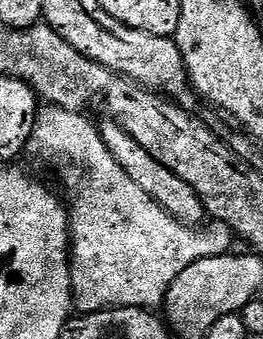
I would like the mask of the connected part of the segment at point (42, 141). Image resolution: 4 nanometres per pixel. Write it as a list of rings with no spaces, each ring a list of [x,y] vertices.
[[[47,107],[35,118],[35,130],[31,132],[30,152],[48,157],[63,168],[63,185],[67,188],[69,202],[69,228],[71,231],[71,299],[80,314],[96,313],[102,309],[137,307],[158,310],[164,304],[170,285],[181,271],[210,257],[225,256],[232,252],[233,234],[228,225],[207,223],[202,227],[182,225],[167,212],[129,175],[125,175],[121,163],[109,155],[103,137],[95,123],[86,121],[83,113],[70,113],[64,109]]]

